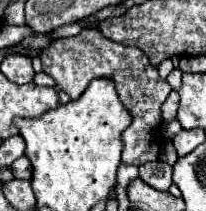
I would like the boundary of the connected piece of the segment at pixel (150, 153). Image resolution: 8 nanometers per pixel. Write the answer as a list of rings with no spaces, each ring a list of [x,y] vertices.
[[[85,29],[83,33],[53,41],[41,55],[43,71],[57,81],[57,89],[65,91],[71,99],[77,99],[89,85],[91,79],[109,77],[115,81],[117,93],[123,105],[131,111],[133,123],[123,131],[123,163],[143,165],[159,159],[157,131],[161,127],[161,105],[165,103],[171,87],[159,77],[157,67],[153,67],[145,53],[137,47],[119,45],[107,39],[99,29]]]

